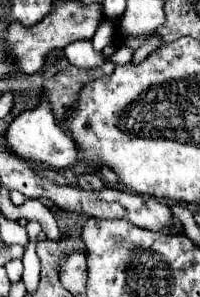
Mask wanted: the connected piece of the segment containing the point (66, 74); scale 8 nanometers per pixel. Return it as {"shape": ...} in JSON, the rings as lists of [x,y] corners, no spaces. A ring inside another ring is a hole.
{"shape":[[[105,61],[101,67],[95,67],[95,69],[79,69],[71,65],[59,71],[51,81],[47,81],[43,85],[43,93],[51,99],[57,123],[61,123],[61,113],[65,113],[65,109],[69,109],[73,101],[77,101],[77,93],[81,91],[81,85],[101,75],[109,75],[113,73],[113,69],[115,69],[113,61]]]}

